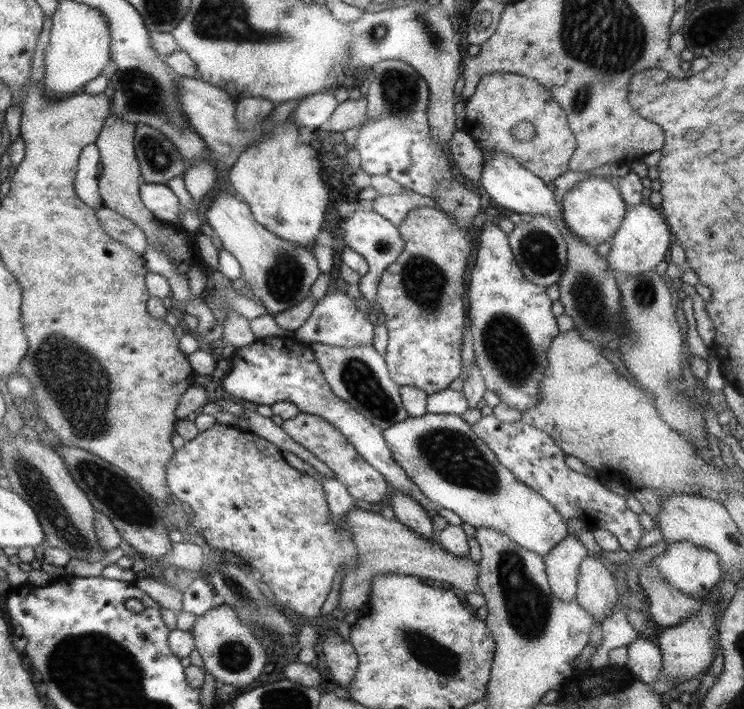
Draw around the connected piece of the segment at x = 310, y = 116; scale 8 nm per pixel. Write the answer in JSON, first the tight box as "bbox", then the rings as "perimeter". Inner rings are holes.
{"bbox":[290,92,338,126],"perimeter":[[[325,92],[315,93],[299,100],[291,114],[290,120],[299,120],[298,126],[319,126],[323,124],[333,113],[333,109],[338,105],[332,94]]]}

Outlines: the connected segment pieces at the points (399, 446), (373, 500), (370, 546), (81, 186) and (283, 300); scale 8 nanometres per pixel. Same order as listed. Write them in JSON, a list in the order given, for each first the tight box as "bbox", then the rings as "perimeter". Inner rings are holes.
[{"bbox":[382,413,567,557],"perimeter":[[[425,413],[417,418],[407,417],[382,430],[391,458],[405,471],[405,476],[417,485],[419,492],[436,508],[455,513],[473,528],[491,528],[505,534],[511,542],[544,557],[559,540],[567,536],[565,521],[541,495],[519,482],[512,472],[499,464],[489,447],[473,433],[470,426],[453,414]]]},{"bbox":[280,413,387,508],"perimeter":[[[297,413],[293,418],[282,421],[280,427],[295,444],[303,446],[319,462],[323,462],[333,472],[335,480],[345,487],[353,499],[363,500],[377,508],[379,502],[387,496],[387,483],[383,476],[369,466],[347,439],[331,423],[325,422],[325,419],[312,414]]]},{"bbox":[337,508,479,610],"perimeter":[[[353,508],[345,514],[345,522],[347,522],[347,532],[351,534],[353,538],[353,544],[357,548],[357,561],[355,561],[355,567],[351,571],[347,571],[345,576],[341,579],[339,588],[339,599],[337,606],[348,610],[361,609],[369,593],[369,584],[371,584],[371,578],[375,574],[387,574],[387,572],[393,572],[393,574],[405,574],[407,576],[417,576],[423,578],[430,578],[434,581],[450,584],[453,586],[454,591],[460,596],[465,593],[479,592],[477,588],[477,575],[479,575],[479,568],[477,568],[477,562],[473,562],[469,556],[467,558],[457,558],[453,554],[449,554],[447,550],[441,548],[441,544],[437,540],[427,540],[427,538],[421,538],[419,534],[411,532],[407,526],[403,526],[400,522],[397,522],[395,518],[385,519],[377,510],[363,511],[357,508]]]},{"bbox":[72,142,104,211],"perimeter":[[[94,142],[81,148],[79,158],[77,158],[77,172],[72,186],[77,198],[94,211],[104,206],[100,194],[97,192],[99,157],[99,151]]]},{"bbox":[205,193,320,317],"perimeter":[[[229,193],[219,194],[205,212],[207,224],[219,237],[221,245],[240,265],[241,280],[238,285],[250,290],[258,304],[272,317],[296,306],[310,295],[311,284],[320,271],[311,248],[297,247],[276,238],[252,217],[247,202]]]}]

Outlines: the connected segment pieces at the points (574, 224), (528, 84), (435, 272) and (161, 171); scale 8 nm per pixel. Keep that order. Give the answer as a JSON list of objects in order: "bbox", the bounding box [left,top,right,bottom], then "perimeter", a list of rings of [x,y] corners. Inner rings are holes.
[{"bbox":[560,176,627,249],"perimeter":[[[586,176],[569,189],[560,202],[561,217],[565,227],[580,240],[594,249],[601,243],[609,242],[619,229],[627,205],[621,199],[614,183],[603,176]]]},{"bbox":[462,73,575,182],"perimeter":[[[491,73],[482,76],[465,103],[465,122],[462,130],[467,132],[481,152],[501,152],[501,154],[509,154],[511,158],[515,158],[515,162],[519,162],[519,166],[523,166],[525,170],[532,172],[543,182],[551,182],[553,178],[557,178],[559,174],[563,174],[569,170],[568,164],[571,155],[575,150],[575,137],[569,130],[567,119],[563,109],[551,98],[551,94],[543,88],[535,79],[524,77],[520,74],[513,73]],[[517,122],[529,122],[535,133],[531,138],[521,142],[511,135],[511,128]]]},{"bbox":[376,206,475,395],"perimeter":[[[431,206],[412,208],[400,222],[399,235],[404,243],[403,253],[385,268],[376,286],[378,314],[384,318],[387,344],[384,362],[390,377],[398,386],[413,386],[428,395],[445,390],[459,377],[461,361],[459,351],[467,327],[463,308],[463,274],[475,248],[470,246],[471,236],[455,226],[443,211]]]},{"bbox":[132,124,187,185],"perimeter":[[[147,124],[136,126],[132,143],[143,183],[165,185],[170,178],[183,174],[187,167],[173,143]]]}]

